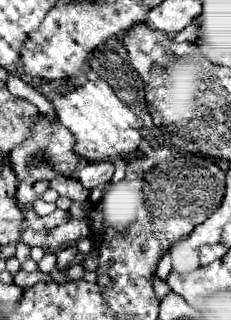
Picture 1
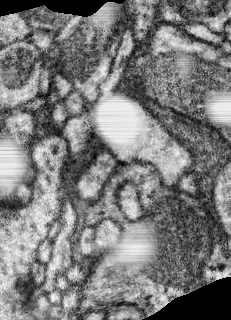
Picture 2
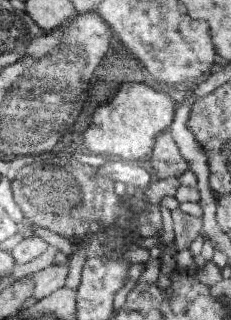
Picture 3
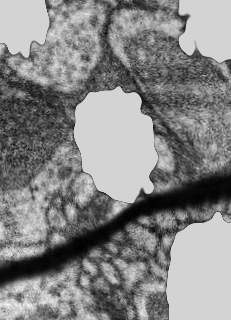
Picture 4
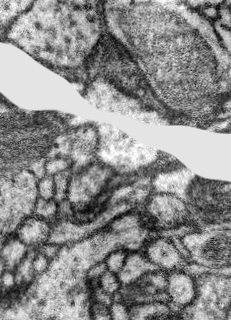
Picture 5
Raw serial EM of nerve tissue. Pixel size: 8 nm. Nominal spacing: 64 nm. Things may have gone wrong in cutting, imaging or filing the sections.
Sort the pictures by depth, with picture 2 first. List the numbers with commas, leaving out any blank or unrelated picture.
2, 5, 4, 3, 1

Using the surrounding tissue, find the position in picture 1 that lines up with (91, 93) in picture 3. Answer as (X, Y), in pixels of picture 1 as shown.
(137, 96)

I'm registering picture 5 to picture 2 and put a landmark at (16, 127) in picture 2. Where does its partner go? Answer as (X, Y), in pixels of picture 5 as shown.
(160, 256)

